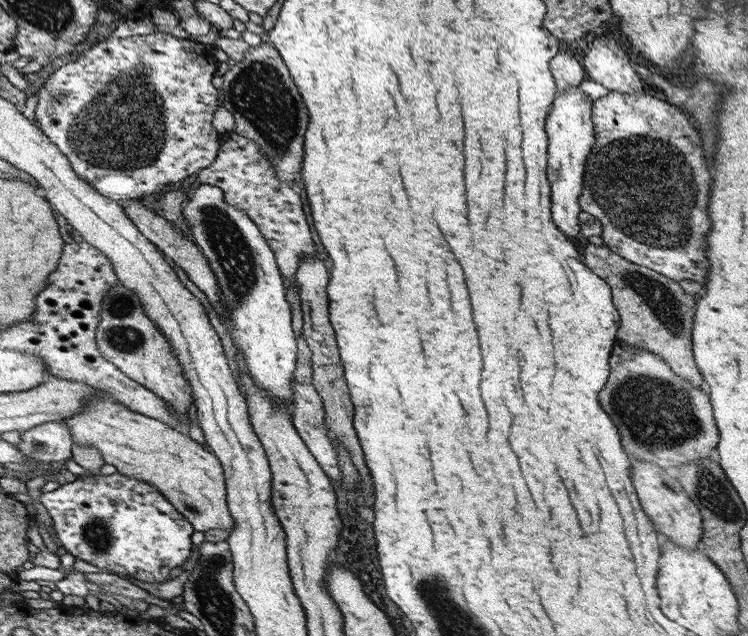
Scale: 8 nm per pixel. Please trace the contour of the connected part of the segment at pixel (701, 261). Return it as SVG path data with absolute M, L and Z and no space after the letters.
M643 90L639 93L619 93L619 91L609 91L603 96L596 98L591 106L591 120L593 125L593 134L595 144L591 147L585 166L583 169L583 189L577 199L579 210L594 216L602 224L602 232L600 234L602 244L607 247L613 254L619 255L633 264L644 266L662 274L665 278L674 280L694 280L695 282L703 282L705 272L707 272L707 258L705 258L705 234L709 230L709 222L707 222L707 188L711 184L709 172L707 172L707 163L703 157L703 147L699 140L699 133L695 128L694 123L683 110L669 104L663 100L659 100Z

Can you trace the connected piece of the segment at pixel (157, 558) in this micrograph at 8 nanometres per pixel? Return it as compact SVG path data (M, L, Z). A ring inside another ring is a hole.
M117 472L107 475L97 473L93 478L85 478L84 475L53 491L41 493L38 500L51 517L54 532L67 553L127 580L135 578L143 582L163 583L169 580L168 571L174 566L181 566L190 554L190 536L194 531L190 522L145 481Z

